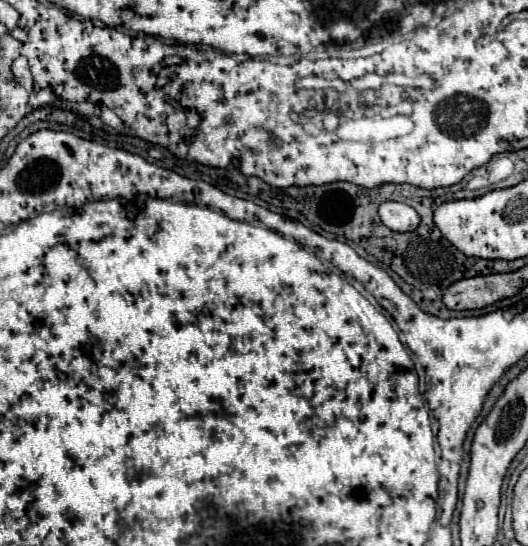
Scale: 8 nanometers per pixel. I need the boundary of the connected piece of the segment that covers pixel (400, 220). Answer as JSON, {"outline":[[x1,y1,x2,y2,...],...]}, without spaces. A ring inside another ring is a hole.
{"outline":[[386,200,380,204,378,214,380,214,382,222,394,232,412,232,420,224,416,210,404,202]]}

